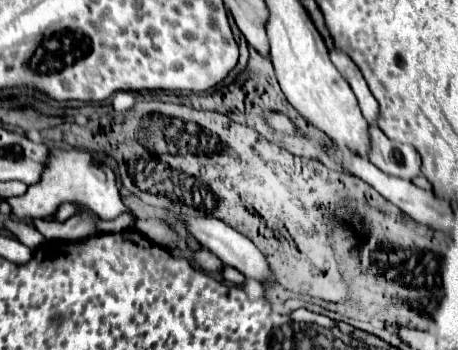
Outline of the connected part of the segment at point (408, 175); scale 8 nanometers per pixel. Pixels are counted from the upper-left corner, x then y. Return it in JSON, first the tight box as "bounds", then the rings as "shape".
{"bounds":[368,126,420,180],"shape":[[[378,126],[370,130],[370,154],[368,158],[380,166],[386,174],[412,180],[420,174],[420,154],[410,144],[392,142]]]}

